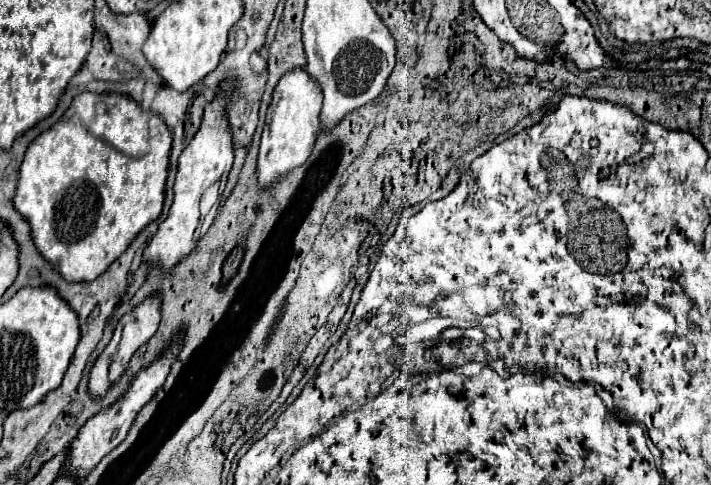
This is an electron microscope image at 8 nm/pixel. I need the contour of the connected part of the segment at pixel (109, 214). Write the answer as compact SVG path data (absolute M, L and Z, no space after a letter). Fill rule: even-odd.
M94 92L76 96L64 116L28 146L20 166L14 208L28 220L32 240L40 254L68 282L96 280L100 272L104 272L130 246L136 234L160 216L170 146L172 134L160 116L144 110L128 96ZM98 104L104 104L102 114L96 112Z

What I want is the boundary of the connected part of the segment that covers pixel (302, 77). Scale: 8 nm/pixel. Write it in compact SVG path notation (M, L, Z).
M304 66L292 68L292 72L286 72L280 78L272 94L260 142L258 182L262 188L272 186L282 174L288 174L290 170L298 168L308 160L320 130L320 108L322 108L322 92L316 80L308 76L308 70Z

